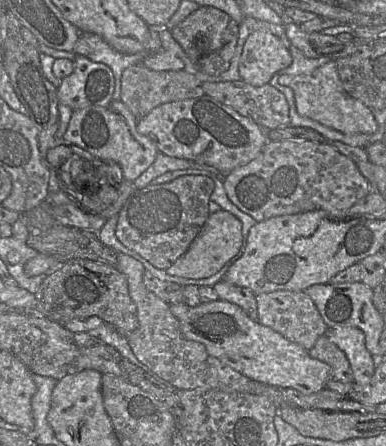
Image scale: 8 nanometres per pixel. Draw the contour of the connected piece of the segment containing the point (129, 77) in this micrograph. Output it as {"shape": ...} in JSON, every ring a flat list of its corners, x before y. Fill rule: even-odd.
{"shape":[[142,64,127,67,121,77,120,101,122,101,137,122,155,107,173,101,198,98,204,95,202,83,192,74,182,70,155,71]]}

